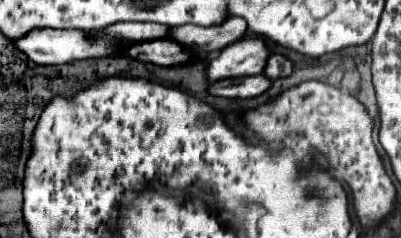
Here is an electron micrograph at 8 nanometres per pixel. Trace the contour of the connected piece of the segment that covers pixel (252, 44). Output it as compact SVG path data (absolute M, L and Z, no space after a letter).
M244 38L224 48L220 56L208 64L208 78L216 82L224 78L262 74L268 58L270 50L262 38Z

